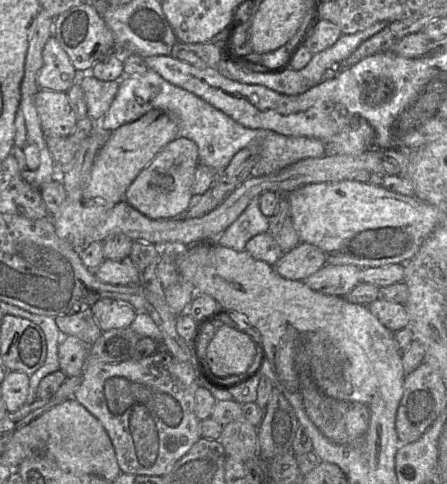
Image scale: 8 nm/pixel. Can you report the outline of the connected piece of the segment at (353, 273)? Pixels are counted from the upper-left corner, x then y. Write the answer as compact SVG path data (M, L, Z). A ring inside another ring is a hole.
M326 264L304 282L317 292L344 297L360 283L361 270L352 264Z

